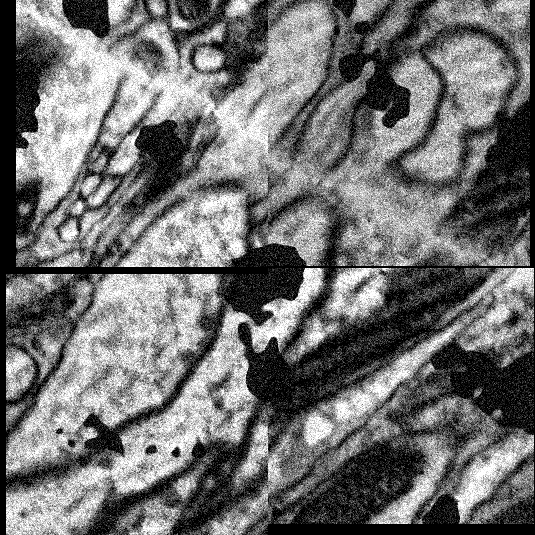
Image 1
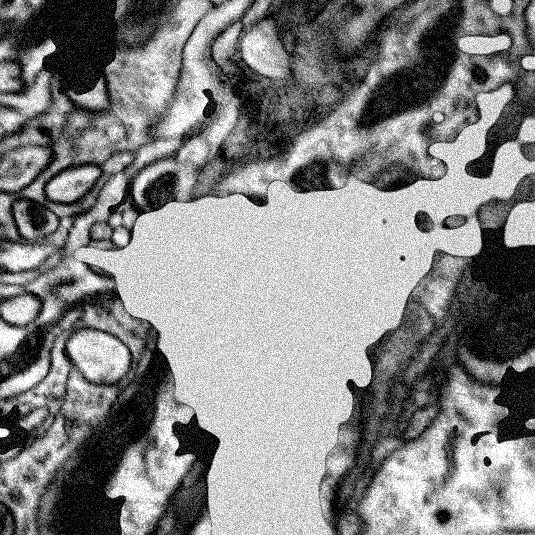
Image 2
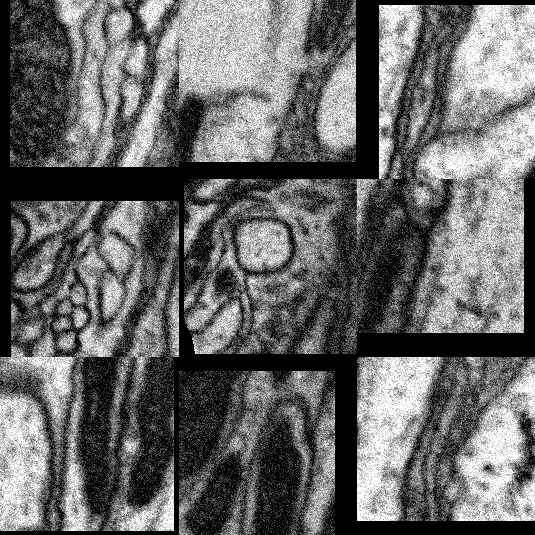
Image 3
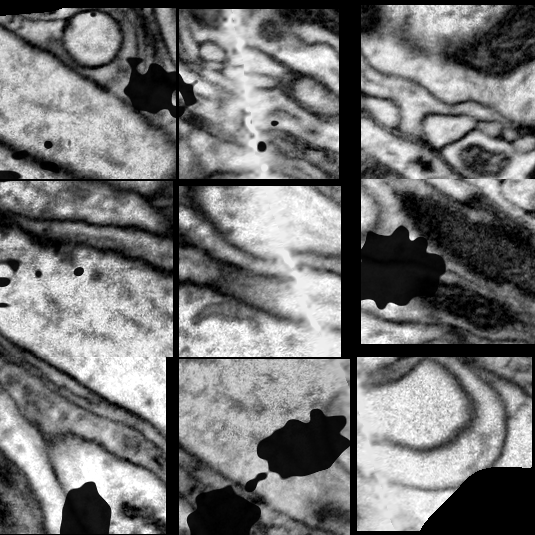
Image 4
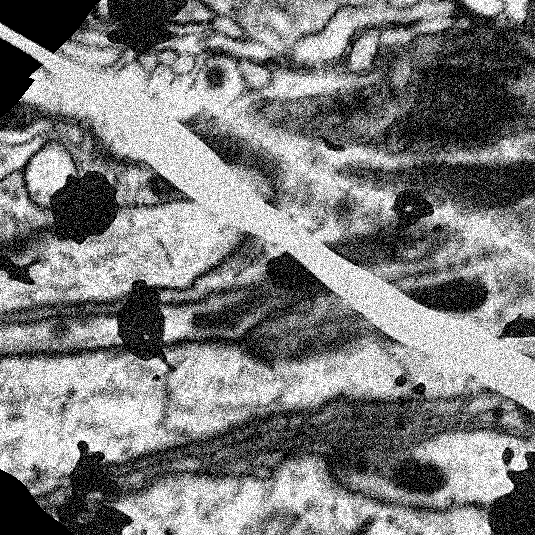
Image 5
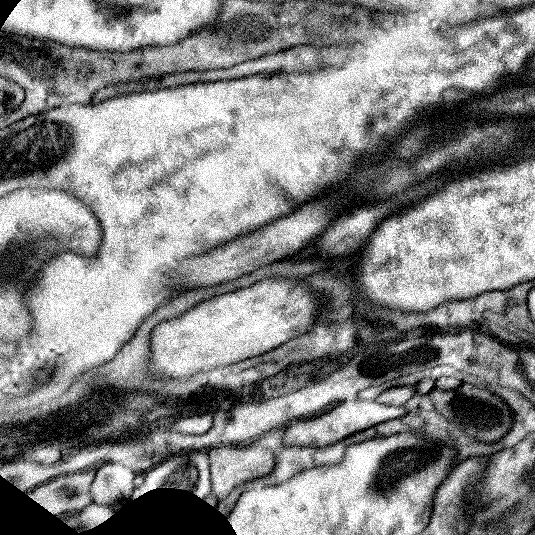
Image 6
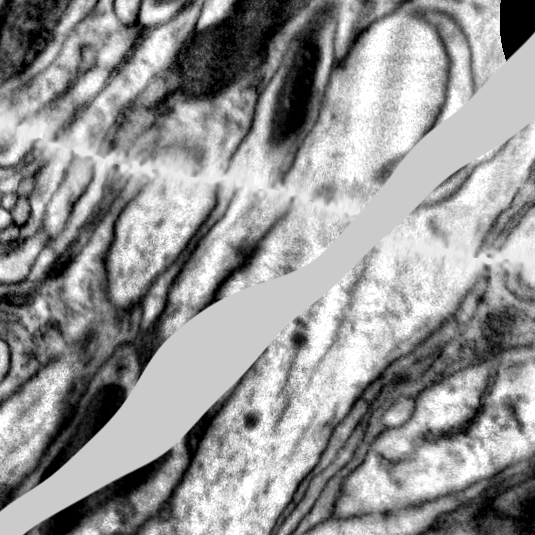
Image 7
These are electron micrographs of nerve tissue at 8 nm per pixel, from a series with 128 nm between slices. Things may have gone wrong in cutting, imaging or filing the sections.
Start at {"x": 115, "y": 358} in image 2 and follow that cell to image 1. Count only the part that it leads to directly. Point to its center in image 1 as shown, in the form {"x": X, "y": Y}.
{"x": 10, "y": 373}

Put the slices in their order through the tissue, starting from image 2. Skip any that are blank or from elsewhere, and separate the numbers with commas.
2, 5, 3, 7, 4, 6, 1

